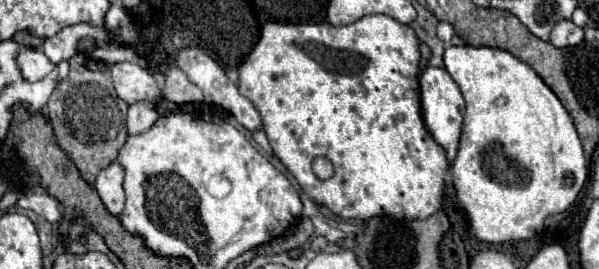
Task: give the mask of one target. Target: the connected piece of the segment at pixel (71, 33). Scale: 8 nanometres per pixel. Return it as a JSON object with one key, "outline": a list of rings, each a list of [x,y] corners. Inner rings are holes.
{"outline":[[[81,23],[81,25],[69,25],[69,27],[61,29],[55,37],[45,39],[45,55],[53,63],[69,59],[75,53],[81,37],[93,37],[99,47],[113,45],[113,43],[109,43],[109,35],[105,35],[103,27],[89,27],[89,25]]]}

